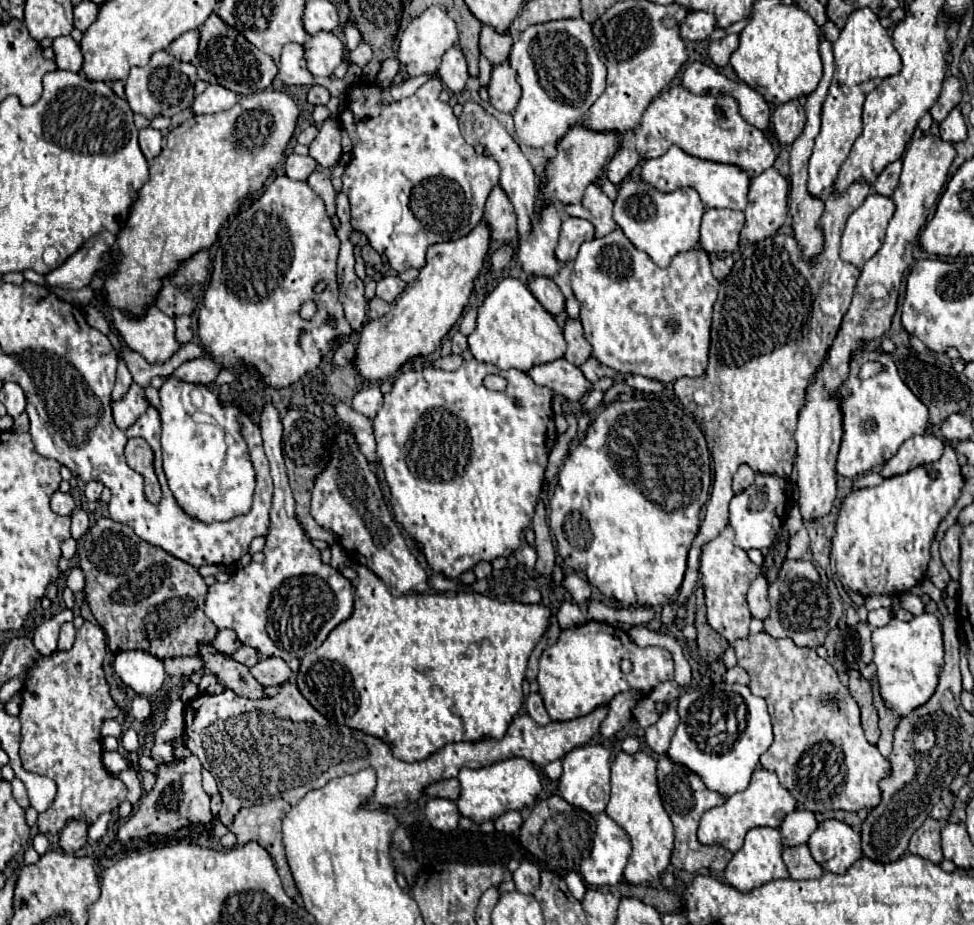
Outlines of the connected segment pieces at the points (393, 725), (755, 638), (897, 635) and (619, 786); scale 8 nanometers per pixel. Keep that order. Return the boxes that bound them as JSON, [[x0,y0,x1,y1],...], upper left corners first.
[[297,565,551,761],[733,631,891,813],[873,613,943,717],[605,749,673,883]]

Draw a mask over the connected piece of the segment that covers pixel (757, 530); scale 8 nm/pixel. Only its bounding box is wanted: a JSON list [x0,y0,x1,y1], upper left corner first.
[729,473,787,549]

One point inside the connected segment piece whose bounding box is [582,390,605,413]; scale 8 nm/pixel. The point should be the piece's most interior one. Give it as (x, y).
(594, 399)

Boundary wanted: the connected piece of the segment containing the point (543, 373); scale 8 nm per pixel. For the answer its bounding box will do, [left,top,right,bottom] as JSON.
[529,359,593,401]

